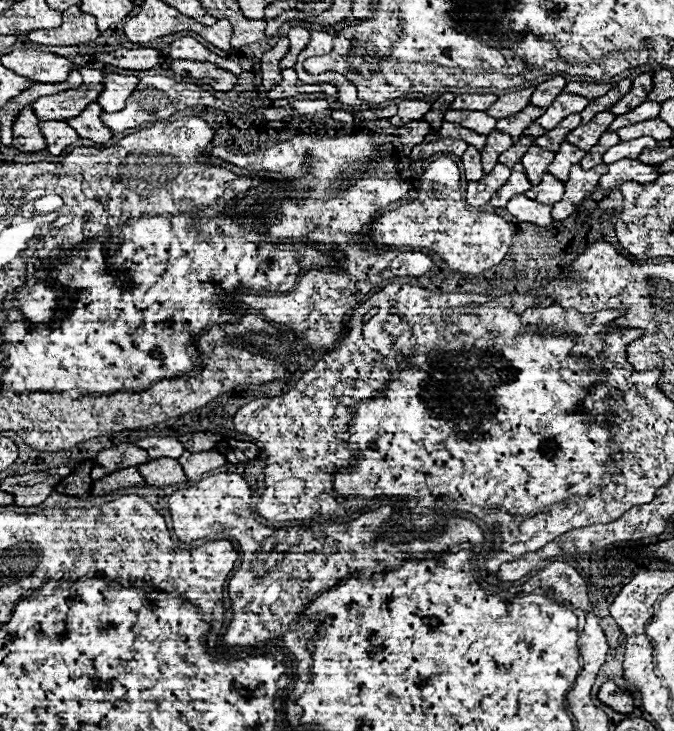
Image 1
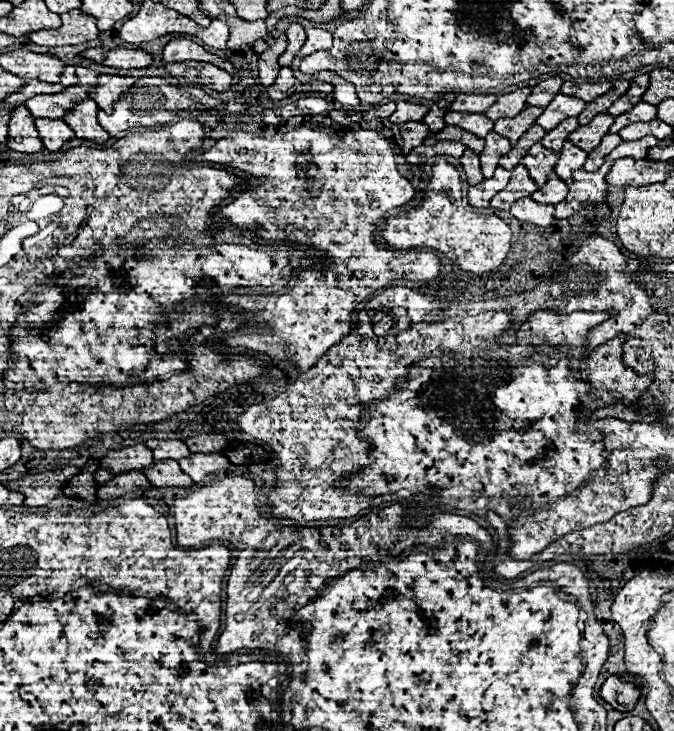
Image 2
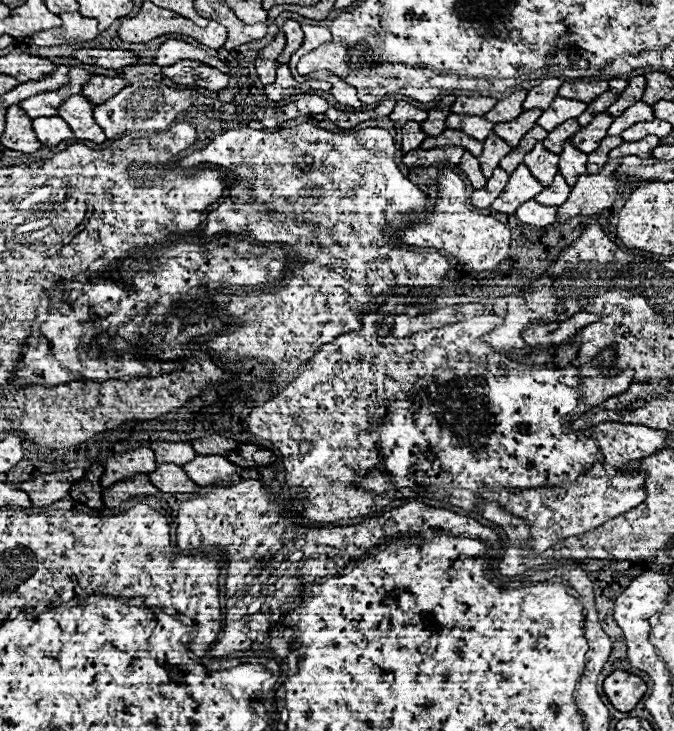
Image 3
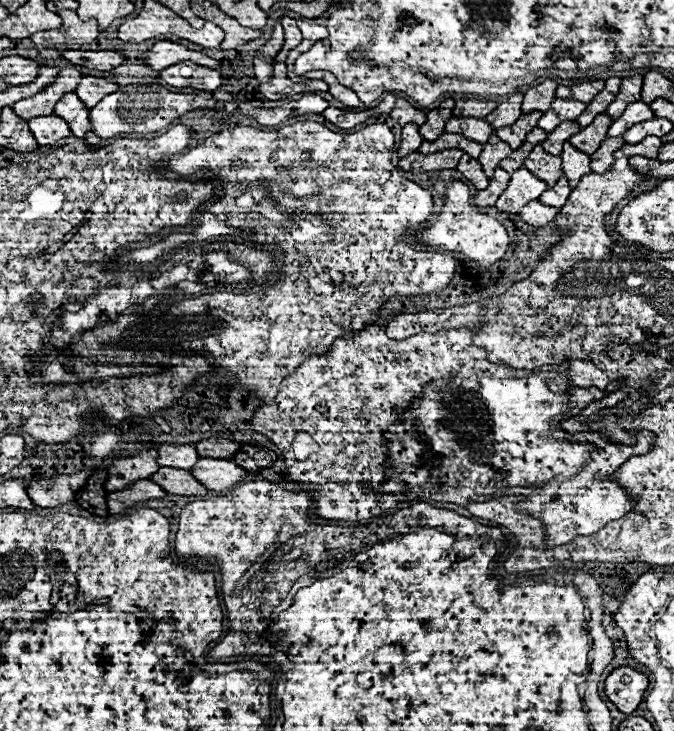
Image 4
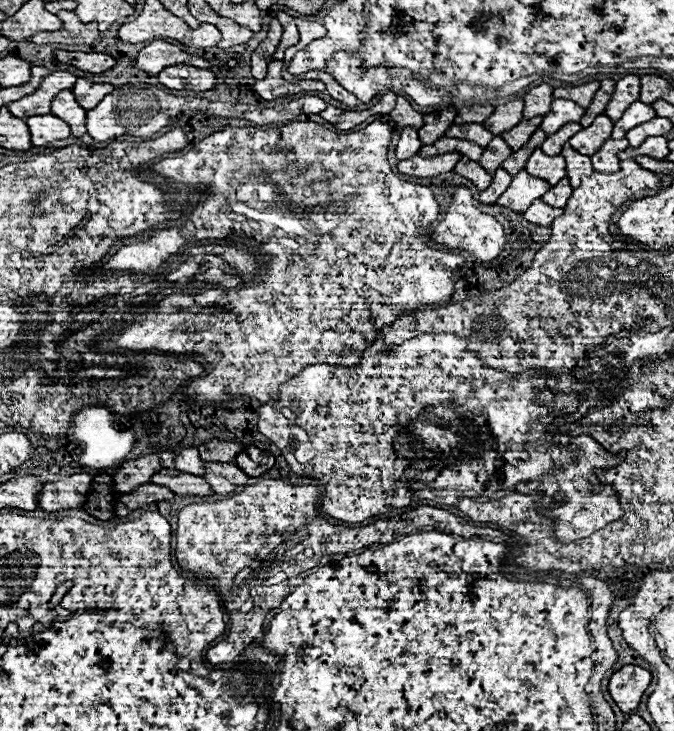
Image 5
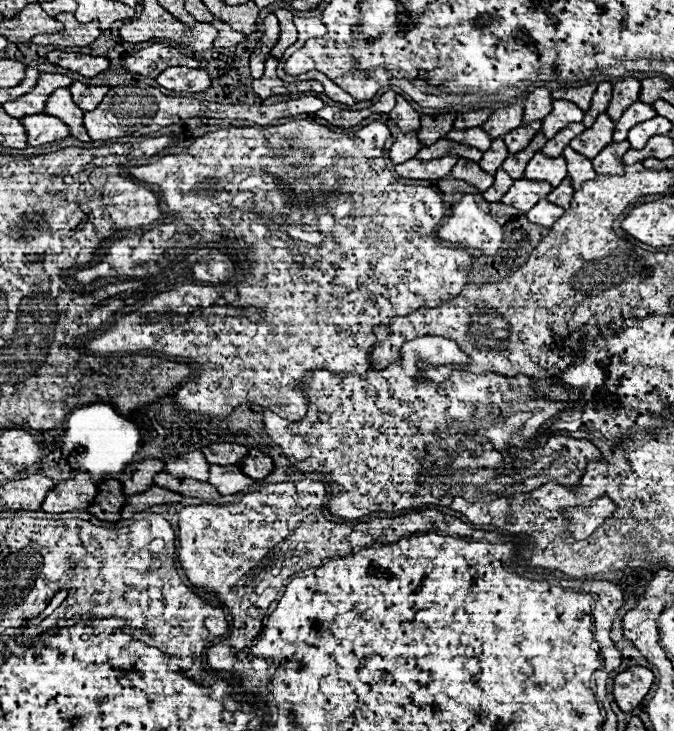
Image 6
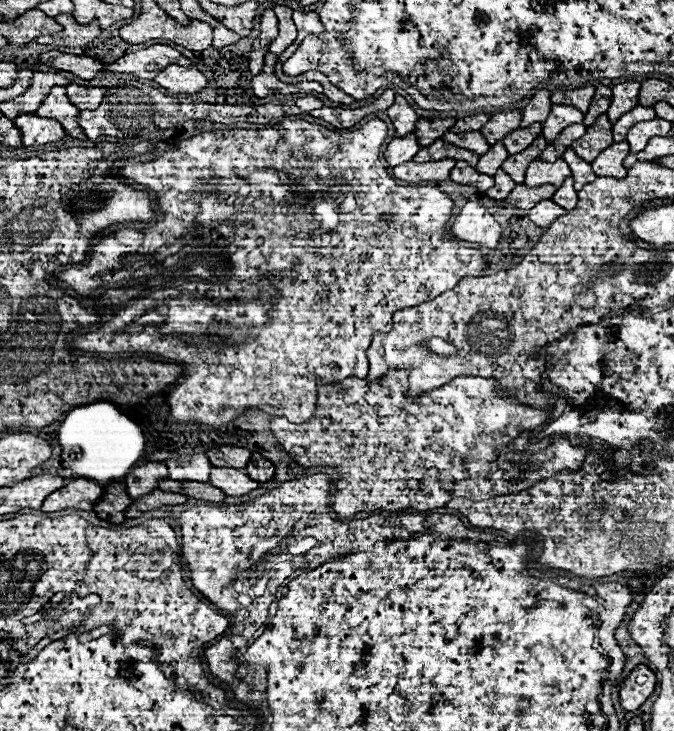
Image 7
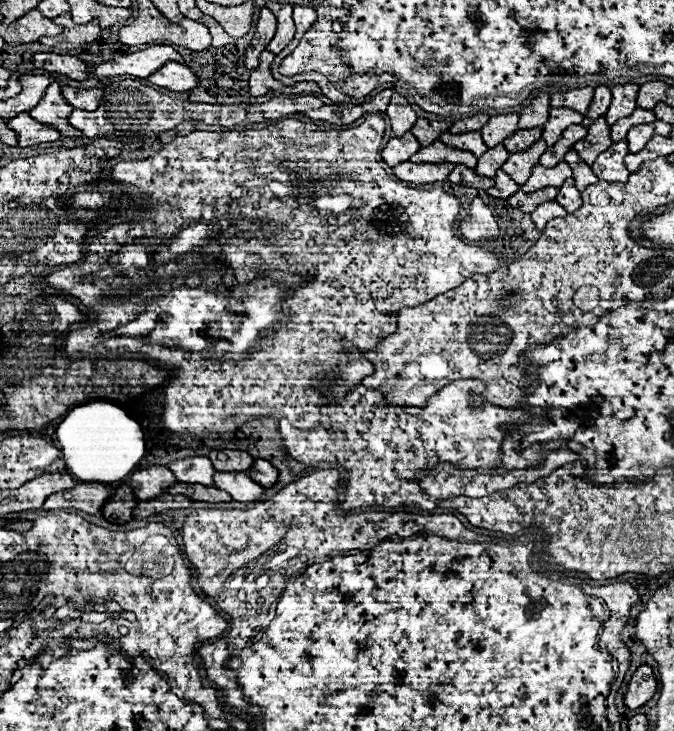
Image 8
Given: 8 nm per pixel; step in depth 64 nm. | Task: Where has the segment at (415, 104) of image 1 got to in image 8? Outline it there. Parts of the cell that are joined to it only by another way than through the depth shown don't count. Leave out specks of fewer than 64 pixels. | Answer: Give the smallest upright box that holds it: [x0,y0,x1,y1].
[386,94,418,138]

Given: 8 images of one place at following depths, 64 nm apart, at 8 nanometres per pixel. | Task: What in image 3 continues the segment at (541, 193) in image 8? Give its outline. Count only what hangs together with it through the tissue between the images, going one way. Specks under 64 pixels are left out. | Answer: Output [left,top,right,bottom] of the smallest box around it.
[490,164,544,214]

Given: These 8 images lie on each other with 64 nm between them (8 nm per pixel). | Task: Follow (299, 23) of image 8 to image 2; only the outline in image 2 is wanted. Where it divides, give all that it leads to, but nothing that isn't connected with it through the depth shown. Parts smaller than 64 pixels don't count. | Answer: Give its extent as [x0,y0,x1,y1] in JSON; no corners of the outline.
[298,28,332,60]

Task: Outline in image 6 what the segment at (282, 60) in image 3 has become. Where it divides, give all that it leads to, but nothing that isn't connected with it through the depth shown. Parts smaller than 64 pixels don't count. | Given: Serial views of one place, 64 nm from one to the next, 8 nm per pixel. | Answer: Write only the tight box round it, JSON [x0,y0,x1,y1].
[270,8,296,60]

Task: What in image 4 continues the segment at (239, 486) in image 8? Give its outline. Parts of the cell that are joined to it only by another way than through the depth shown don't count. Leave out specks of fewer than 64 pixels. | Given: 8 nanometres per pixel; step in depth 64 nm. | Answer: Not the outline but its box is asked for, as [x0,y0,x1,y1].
[190,456,246,492]

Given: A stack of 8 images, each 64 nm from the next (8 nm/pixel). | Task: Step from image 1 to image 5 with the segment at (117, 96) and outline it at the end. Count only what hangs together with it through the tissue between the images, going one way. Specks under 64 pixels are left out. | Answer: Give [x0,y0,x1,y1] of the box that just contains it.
[72,78,114,110]

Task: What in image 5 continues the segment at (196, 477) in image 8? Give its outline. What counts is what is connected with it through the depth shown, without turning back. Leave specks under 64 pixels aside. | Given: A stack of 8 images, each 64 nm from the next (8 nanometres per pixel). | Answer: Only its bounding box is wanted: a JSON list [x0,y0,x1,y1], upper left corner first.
[160,448,202,476]

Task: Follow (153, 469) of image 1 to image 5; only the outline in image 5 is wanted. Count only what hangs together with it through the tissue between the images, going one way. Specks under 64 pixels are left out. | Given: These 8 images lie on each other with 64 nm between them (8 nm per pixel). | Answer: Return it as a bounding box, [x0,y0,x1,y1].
[150,468,214,496]

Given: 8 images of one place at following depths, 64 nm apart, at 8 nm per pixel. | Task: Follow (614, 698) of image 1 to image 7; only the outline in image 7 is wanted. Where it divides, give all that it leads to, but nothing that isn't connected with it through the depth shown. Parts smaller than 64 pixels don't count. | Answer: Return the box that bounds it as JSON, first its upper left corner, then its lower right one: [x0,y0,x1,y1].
[620,664,656,710]

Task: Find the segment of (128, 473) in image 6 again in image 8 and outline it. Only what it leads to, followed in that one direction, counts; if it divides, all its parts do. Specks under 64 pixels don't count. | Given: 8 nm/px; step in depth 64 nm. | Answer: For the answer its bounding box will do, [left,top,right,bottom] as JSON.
[130,466,176,500]

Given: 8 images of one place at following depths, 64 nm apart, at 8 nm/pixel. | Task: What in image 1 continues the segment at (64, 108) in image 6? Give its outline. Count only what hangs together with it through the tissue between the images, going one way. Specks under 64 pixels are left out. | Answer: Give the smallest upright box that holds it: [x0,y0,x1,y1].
[66,102,114,144]

